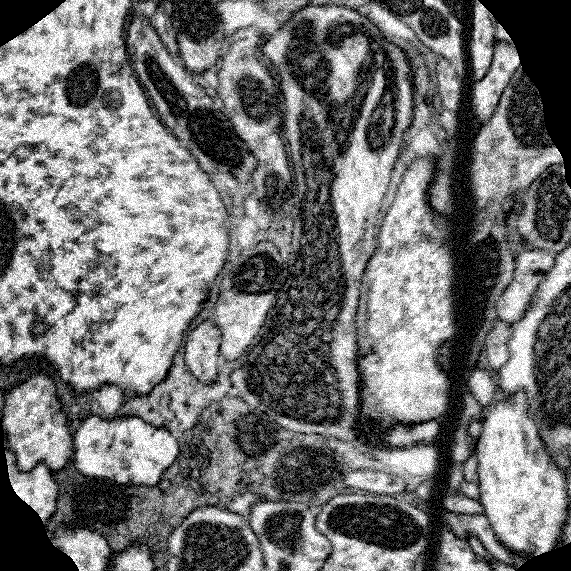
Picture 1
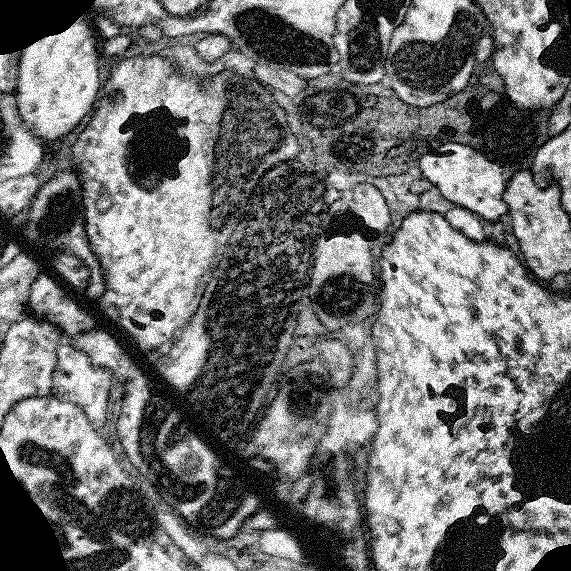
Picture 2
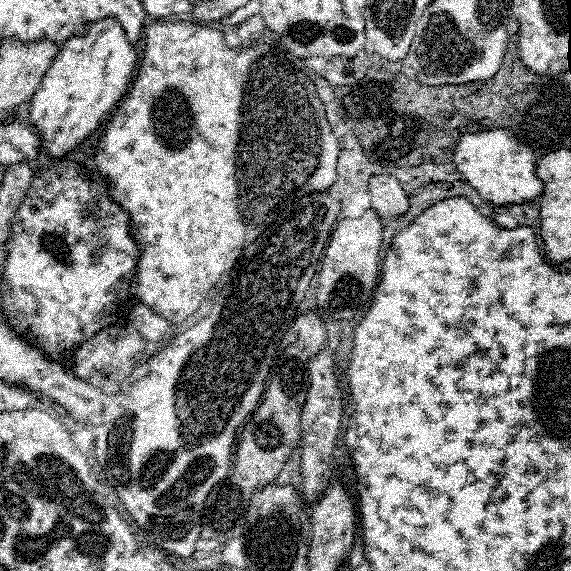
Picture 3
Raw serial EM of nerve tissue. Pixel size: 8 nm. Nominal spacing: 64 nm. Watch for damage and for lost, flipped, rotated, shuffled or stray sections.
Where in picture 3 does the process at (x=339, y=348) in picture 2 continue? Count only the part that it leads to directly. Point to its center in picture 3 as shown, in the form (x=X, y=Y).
(x=310, y=329)

